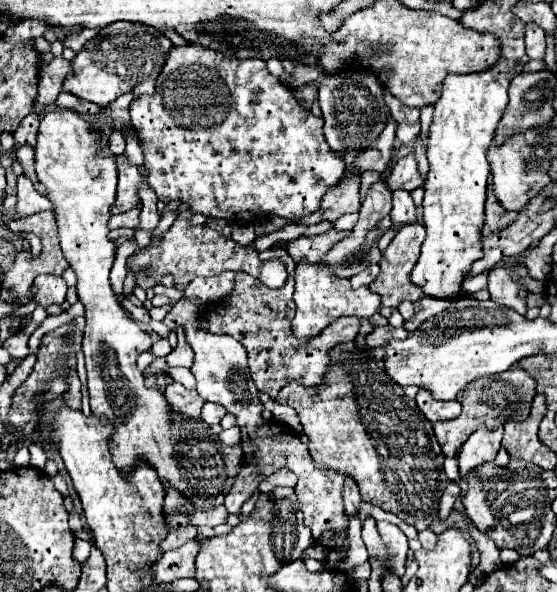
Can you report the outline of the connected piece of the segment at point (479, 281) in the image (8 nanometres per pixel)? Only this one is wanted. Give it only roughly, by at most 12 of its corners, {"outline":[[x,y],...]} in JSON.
{"outline":[[490,271],[466,279],[462,289],[478,293],[486,289],[486,277]]}

